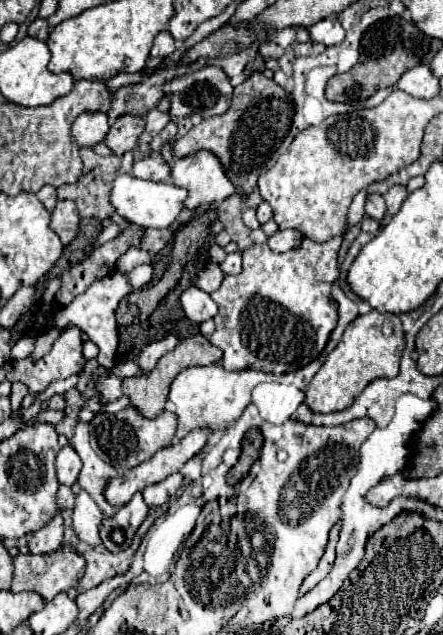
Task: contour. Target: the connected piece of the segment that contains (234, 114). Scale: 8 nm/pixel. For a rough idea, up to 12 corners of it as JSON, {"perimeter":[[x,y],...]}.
{"perimeter":[[262,72],[226,114],[174,142],[174,158],[216,154],[246,198],[282,144],[294,106]]}

